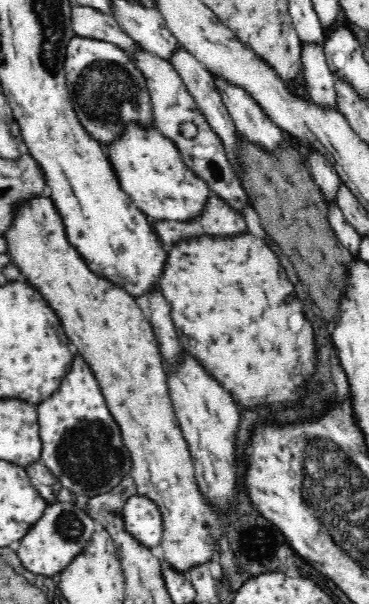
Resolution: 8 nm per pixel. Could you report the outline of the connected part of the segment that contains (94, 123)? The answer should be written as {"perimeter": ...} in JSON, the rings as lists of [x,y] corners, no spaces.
{"perimeter":[[[73,36],[66,47],[64,72],[68,94],[79,121],[101,144],[121,133],[125,121],[139,121],[153,127],[145,80],[127,52],[113,42]]]}

